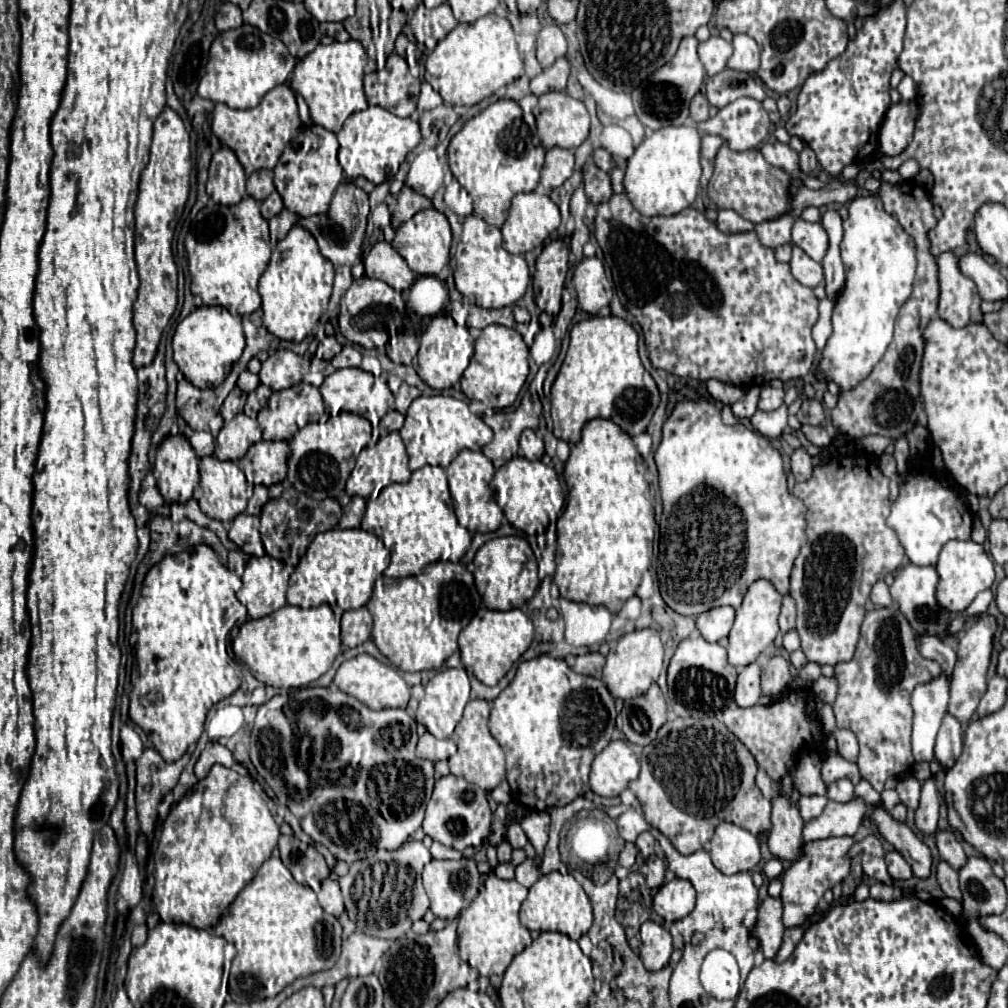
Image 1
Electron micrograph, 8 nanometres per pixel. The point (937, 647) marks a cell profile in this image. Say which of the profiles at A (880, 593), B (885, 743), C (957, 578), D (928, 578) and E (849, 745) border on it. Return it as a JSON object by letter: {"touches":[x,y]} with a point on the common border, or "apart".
{"A":"apart","B":{"touches":[926,657]},"C":"apart","D":{"touches":[934,636]},"E":"apart"}

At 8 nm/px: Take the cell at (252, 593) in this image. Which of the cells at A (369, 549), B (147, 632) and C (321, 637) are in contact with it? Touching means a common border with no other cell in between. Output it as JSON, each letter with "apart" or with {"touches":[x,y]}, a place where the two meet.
{"A":{"touches":[288,585]},"B":{"touches":[238,598]},"C":{"touches":[270,613]}}

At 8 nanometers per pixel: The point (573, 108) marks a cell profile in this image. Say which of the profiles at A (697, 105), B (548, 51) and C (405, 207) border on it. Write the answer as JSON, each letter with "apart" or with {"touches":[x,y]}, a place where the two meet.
{"A":"apart","B":"apart","C":"apart"}

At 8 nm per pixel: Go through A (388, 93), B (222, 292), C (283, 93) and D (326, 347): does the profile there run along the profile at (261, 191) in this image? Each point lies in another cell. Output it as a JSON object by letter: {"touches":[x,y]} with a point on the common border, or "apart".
{"A":"apart","B":{"touches":[253,198]},"C":{"touches":[260,169]},"D":"apart"}

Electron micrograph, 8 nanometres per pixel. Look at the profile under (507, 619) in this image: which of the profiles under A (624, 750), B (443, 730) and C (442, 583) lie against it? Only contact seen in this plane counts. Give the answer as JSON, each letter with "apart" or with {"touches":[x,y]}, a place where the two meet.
{"A":"apart","B":{"touches":[465,669]},"C":{"touches":[465,626]}}

